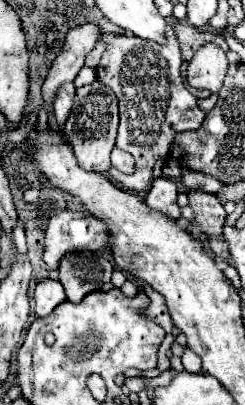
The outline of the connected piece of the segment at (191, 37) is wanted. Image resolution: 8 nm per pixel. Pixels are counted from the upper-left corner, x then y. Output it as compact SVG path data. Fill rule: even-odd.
M177 22L175 32L177 32L179 44L181 44L181 54L187 54L187 56L183 58L183 66L181 66L181 74L183 74L183 76L185 76L187 64L189 64L189 60L191 60L189 54L195 54L195 52L203 46L203 42L213 42L213 44L221 46L223 50L229 50L229 48L227 48L227 42L225 42L225 38L223 38L221 34L201 32L201 30L197 30L195 26L183 24L183 22Z

